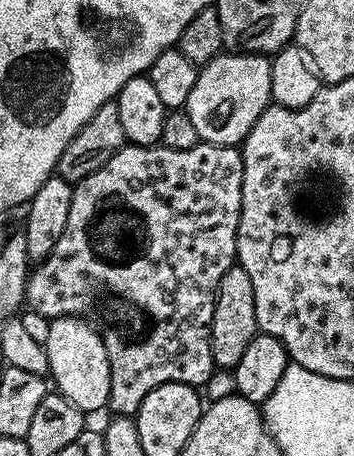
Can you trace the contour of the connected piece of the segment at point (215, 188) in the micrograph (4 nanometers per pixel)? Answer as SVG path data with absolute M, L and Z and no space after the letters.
M200 142L197 146L193 146L189 150L173 150L172 148L164 148L162 146L152 146L142 148L140 144L127 144L117 150L117 154L113 154L113 158L109 158L109 162L105 162L105 166L101 166L101 170L93 170L93 174L89 174L84 180L74 185L75 193L73 194L73 202L69 206L69 218L65 221L65 230L61 233L61 238L57 238L57 244L53 246L53 250L47 255L46 260L36 263L30 269L27 278L27 293L25 295L25 304L28 309L37 314L48 318L56 316L78 316L79 319L87 321L92 328L98 332L101 342L105 342L105 350L109 358L109 366L111 367L111 385L109 386L109 398L107 399L107 408L114 415L134 417L138 413L139 407L143 399L153 391L157 386L162 384L189 384L192 386L200 386L213 373L213 365L211 363L211 319L213 318L213 310L215 309L215 291L221 282L221 274L225 274L225 270L229 270L236 263L235 239L237 238L237 230L239 229L239 211L241 210L241 182L243 181L243 154L238 147L228 146L226 144L208 144Z

